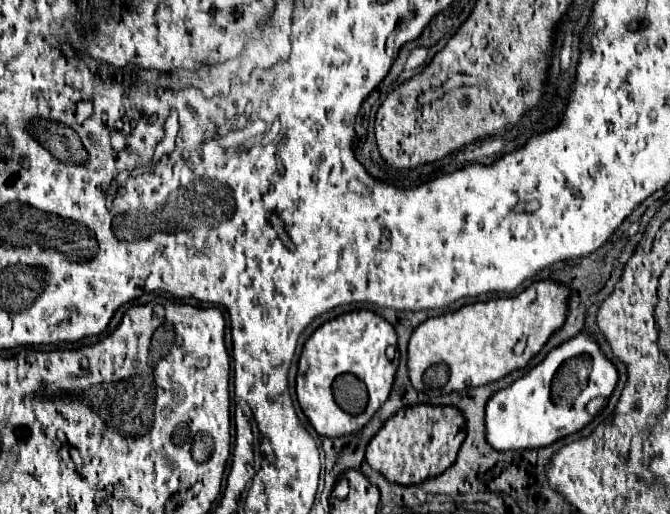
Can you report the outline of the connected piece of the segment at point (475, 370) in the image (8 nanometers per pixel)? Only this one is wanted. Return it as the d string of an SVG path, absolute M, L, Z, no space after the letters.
M540 279L514 297L470 303L458 311L426 319L410 337L408 375L412 385L422 391L422 375L436 363L450 367L448 393L480 387L502 379L514 369L524 369L568 317L572 289L552 279Z

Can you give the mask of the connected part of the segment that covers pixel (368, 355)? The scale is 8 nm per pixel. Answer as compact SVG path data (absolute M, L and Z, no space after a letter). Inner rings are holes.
M366 309L344 313L338 319L332 319L326 325L318 327L310 335L298 361L296 395L302 411L318 435L342 437L356 433L370 421L370 417L378 411L378 407L388 399L392 391L396 365L386 359L384 351L388 345L396 345L396 341L396 329L382 315ZM378 339L382 339L382 343ZM342 373L352 373L360 381L340 383L342 379L338 375Z

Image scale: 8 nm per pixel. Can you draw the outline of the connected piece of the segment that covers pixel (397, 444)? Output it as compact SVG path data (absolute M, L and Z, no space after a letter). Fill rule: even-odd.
M410 405L392 415L368 445L370 467L398 485L418 485L446 471L464 443L464 415L454 405Z

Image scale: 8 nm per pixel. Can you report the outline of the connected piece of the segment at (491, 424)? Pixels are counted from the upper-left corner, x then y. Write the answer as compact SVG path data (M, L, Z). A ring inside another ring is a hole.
M578 333L576 337L568 339L560 347L552 349L546 359L536 365L528 375L514 381L510 387L494 393L486 405L486 439L498 451L520 451L520 449L534 449L552 445L556 439L572 435L580 431L586 423L592 421L592 415L586 411L586 405L594 397L610 397L618 383L618 369L616 365L602 353L598 341L590 333Z

